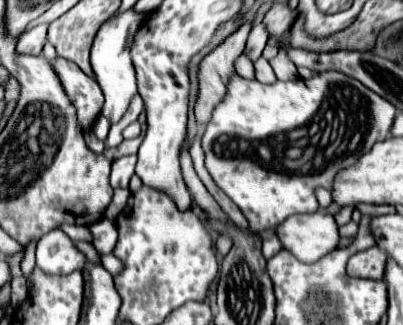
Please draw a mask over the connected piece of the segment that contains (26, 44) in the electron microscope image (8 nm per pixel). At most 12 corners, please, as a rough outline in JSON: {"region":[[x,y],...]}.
{"region":[[47,25],[21,33],[17,51],[41,55],[47,41]]}

